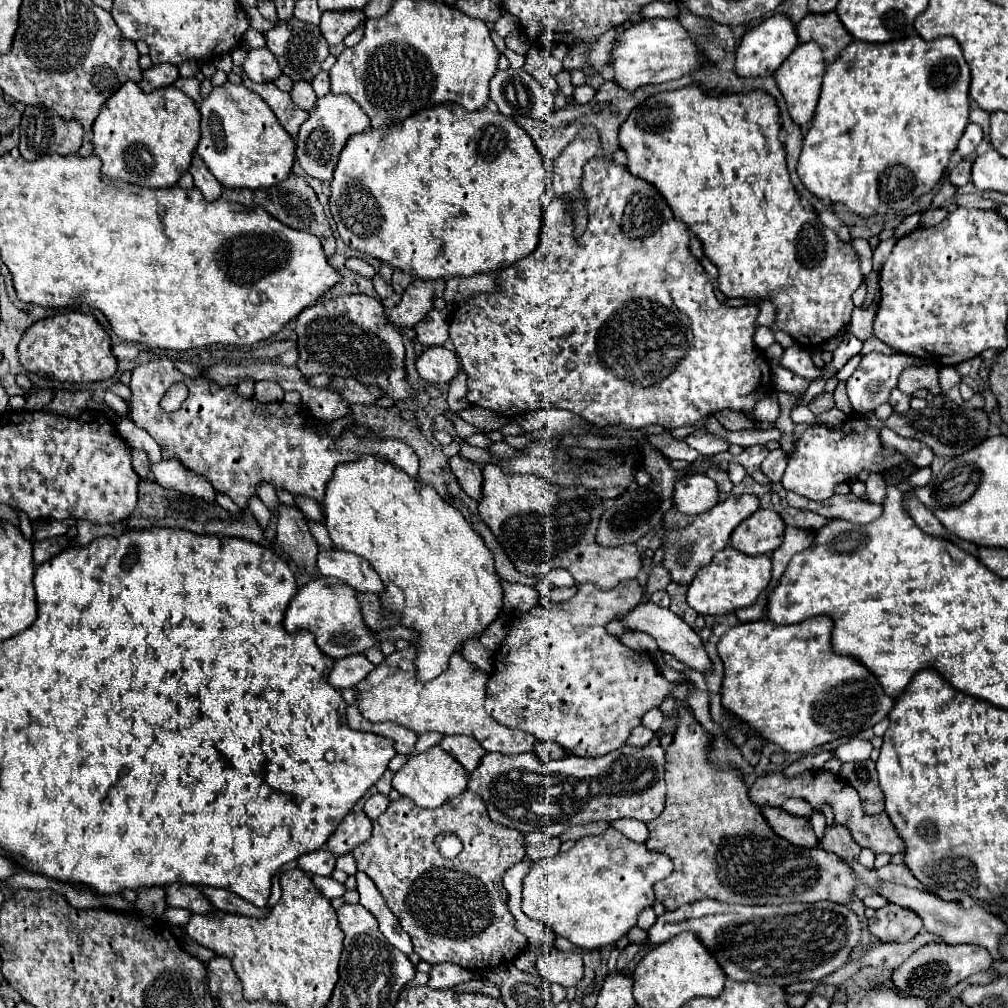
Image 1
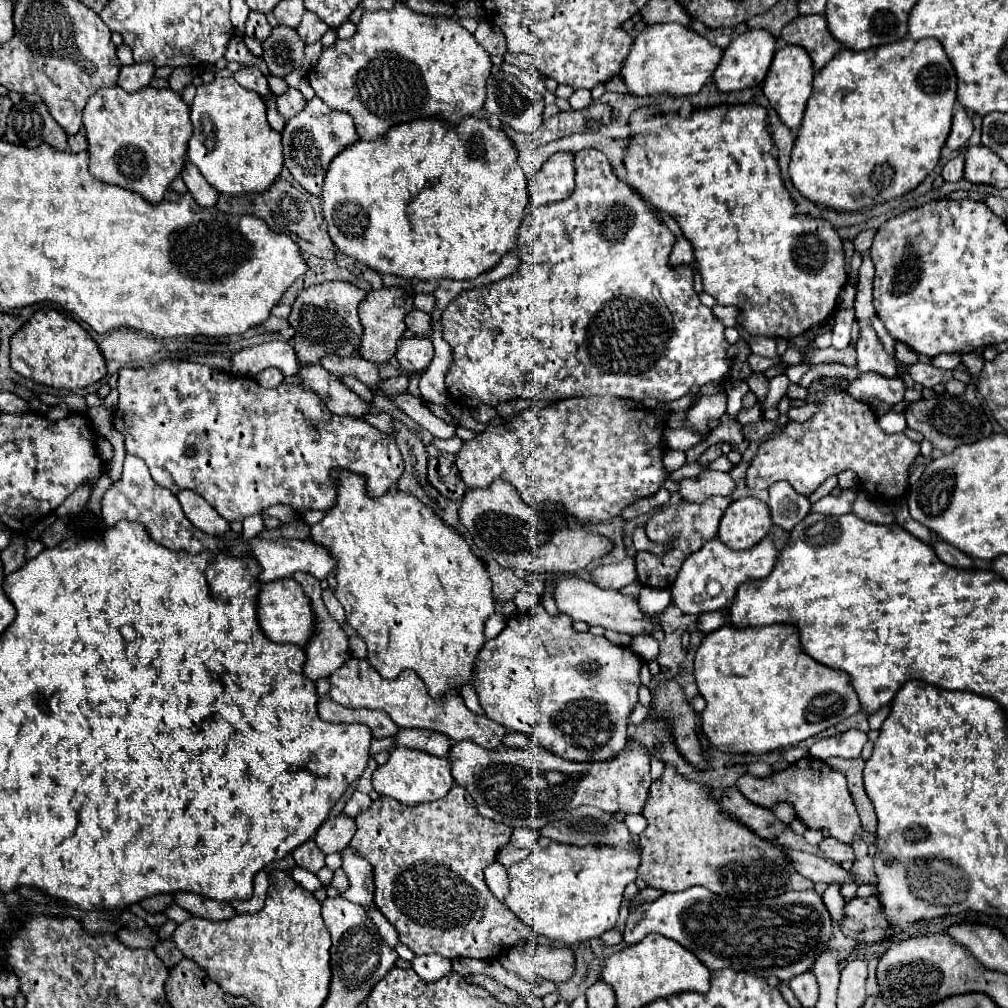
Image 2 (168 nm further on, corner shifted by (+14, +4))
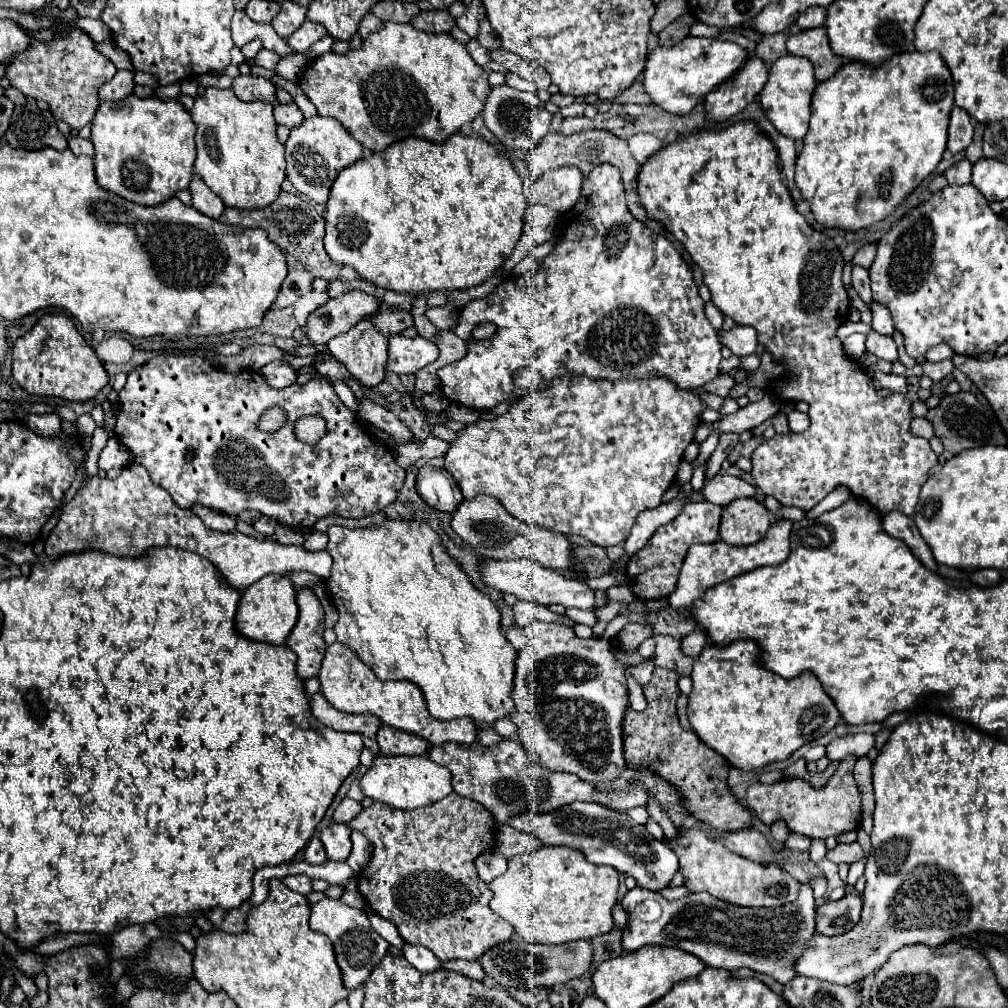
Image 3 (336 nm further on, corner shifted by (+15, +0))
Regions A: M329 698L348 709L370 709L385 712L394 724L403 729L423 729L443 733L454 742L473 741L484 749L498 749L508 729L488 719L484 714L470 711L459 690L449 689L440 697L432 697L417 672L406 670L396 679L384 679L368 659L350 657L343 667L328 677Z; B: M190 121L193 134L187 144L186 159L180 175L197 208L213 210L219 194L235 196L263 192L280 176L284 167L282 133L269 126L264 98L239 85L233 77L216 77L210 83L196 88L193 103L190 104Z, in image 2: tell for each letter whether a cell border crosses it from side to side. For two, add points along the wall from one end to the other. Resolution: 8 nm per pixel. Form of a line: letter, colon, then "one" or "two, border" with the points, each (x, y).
A: one
B: two, border (186, 159), (198, 169), (200, 174), (219, 193)

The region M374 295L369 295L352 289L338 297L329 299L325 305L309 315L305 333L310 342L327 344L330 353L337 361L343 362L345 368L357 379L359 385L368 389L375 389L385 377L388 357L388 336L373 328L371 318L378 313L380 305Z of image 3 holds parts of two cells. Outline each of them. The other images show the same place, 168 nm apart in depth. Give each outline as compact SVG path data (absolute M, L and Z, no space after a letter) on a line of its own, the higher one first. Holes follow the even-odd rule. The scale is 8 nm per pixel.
M352 289L338 297L329 299L325 305L309 315L305 333L310 342L327 344L337 335L348 333L357 323L366 318L372 318L380 305L374 295L369 295Z
M371 318L363 319L350 329L348 333L337 335L327 342L328 349L337 361L343 362L345 368L357 379L359 385L368 389L375 389L385 377L386 362L388 357L388 336L373 328Z

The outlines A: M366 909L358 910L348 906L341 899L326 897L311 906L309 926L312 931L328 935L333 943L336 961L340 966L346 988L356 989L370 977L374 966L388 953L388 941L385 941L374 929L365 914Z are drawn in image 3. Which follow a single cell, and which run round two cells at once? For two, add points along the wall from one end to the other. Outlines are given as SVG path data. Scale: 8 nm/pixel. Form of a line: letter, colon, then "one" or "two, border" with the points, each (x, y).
A: one

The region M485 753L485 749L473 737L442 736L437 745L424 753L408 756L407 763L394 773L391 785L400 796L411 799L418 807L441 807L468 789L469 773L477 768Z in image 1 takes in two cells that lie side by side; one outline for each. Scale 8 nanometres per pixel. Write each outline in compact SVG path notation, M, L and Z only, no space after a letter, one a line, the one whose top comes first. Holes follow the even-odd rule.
M466 735L442 736L438 744L460 765L463 765L468 773L477 768L479 761L486 753L476 739Z
M439 744L419 755L408 756L407 763L393 775L391 785L400 796L405 796L418 807L441 807L468 789L469 773Z

